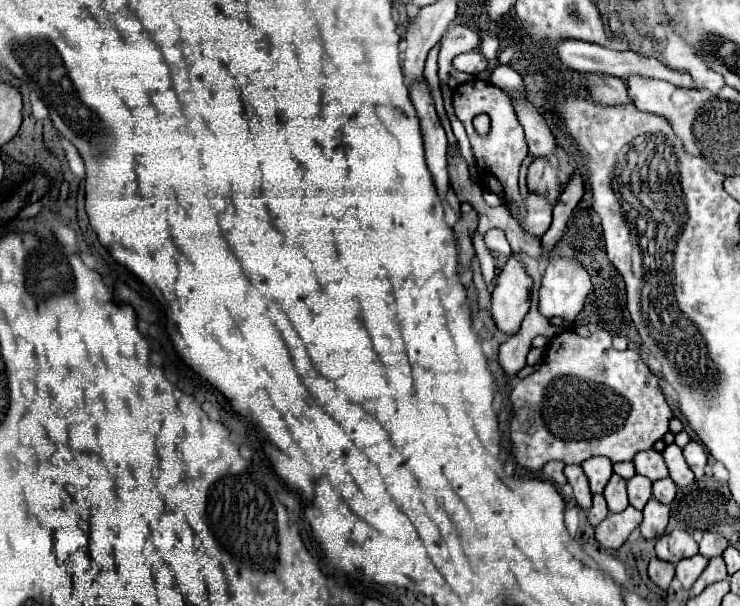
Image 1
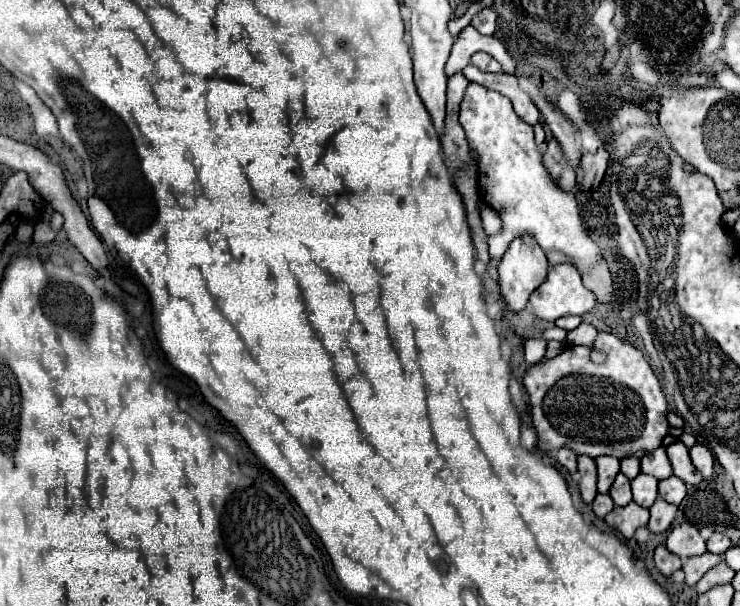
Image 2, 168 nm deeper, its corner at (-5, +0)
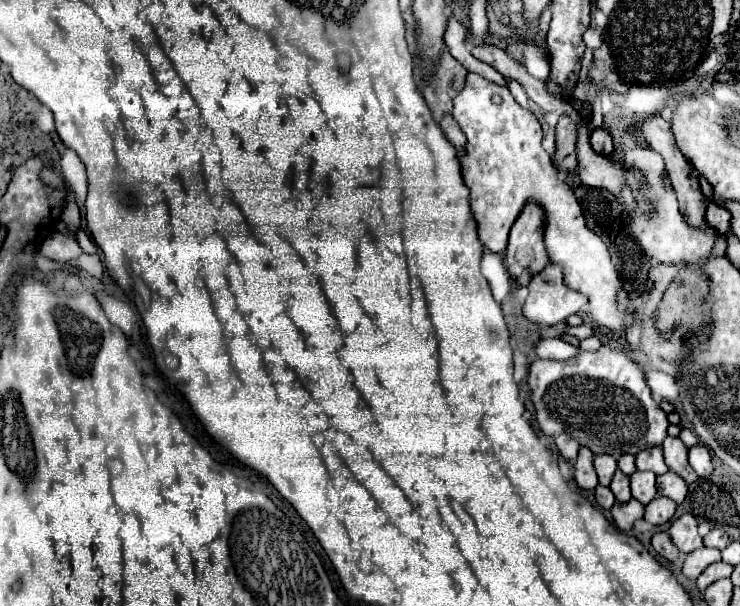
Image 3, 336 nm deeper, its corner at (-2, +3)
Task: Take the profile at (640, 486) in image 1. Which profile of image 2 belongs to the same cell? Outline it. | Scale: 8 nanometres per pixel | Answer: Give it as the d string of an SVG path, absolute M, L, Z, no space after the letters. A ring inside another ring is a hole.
M639 474L637 478L631 480L631 490L633 490L633 500L643 506L651 508L651 504L657 498L657 480L647 474Z

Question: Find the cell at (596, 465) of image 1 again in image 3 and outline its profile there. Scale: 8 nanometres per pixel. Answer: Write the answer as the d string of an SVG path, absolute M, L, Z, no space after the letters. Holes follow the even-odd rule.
M596 455L594 457L594 467L596 467L596 473L598 473L600 485L610 485L610 481L614 477L614 471L618 469L616 459L612 455Z

